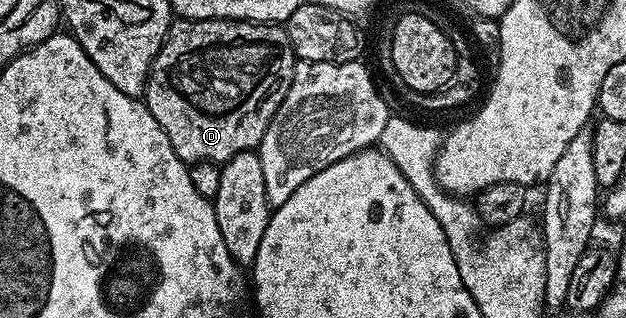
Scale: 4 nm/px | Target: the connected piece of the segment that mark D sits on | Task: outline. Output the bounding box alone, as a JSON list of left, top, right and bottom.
[142,19,297,163]

